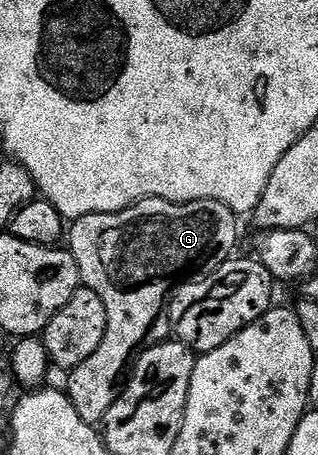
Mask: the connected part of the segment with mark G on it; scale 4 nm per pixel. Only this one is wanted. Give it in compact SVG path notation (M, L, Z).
M139 200L120 212L82 216L69 228L69 251L79 267L79 279L105 302L107 325L101 346L81 366L66 373L67 397L87 424L102 425L107 411L122 394L133 361L147 348L172 335L165 305L183 278L213 274L236 255L237 214L216 200L178 204L168 200Z

